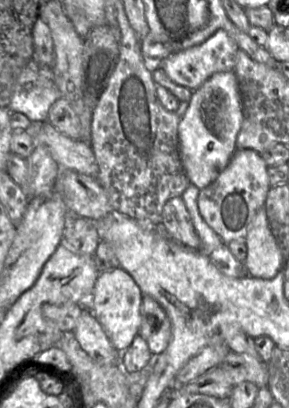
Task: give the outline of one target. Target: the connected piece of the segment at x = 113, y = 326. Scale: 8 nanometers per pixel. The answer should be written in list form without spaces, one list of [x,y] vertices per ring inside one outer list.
[[[121,267],[99,274],[91,295],[91,311],[107,333],[112,345],[119,351],[126,351],[142,323],[144,294],[134,278]]]

